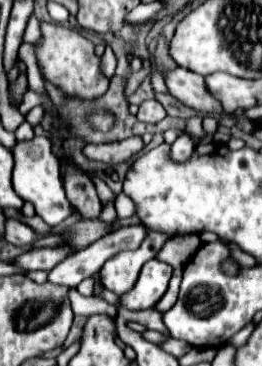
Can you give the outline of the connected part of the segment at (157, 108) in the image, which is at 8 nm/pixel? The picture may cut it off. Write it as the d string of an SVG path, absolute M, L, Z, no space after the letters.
M149 99L149 101L143 101L139 105L139 113L137 113L137 119L139 121L147 121L147 123L159 123L163 117L165 117L165 109L159 101L155 99Z

